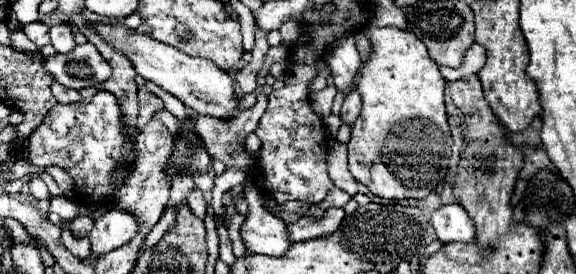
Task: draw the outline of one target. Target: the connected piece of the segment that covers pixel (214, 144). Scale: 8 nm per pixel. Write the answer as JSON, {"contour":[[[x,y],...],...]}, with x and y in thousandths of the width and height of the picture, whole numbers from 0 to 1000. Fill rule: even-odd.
{"contour":[[[451,328],[448,336],[448,365],[438,394],[417,409],[410,431],[399,431],[399,438],[382,438],[382,431],[368,431],[368,423],[354,423],[354,416],[340,416],[333,409],[333,431],[340,438],[340,482],[347,482],[347,496],[354,496],[354,526],[361,533],[361,562],[372,577],[372,584],[382,584],[392,613],[417,613],[417,620],[438,620],[444,606],[444,584],[441,569],[427,547],[427,496],[434,482],[444,474],[448,460],[448,438],[451,423],[458,416],[462,401],[462,365],[465,350]]]}

